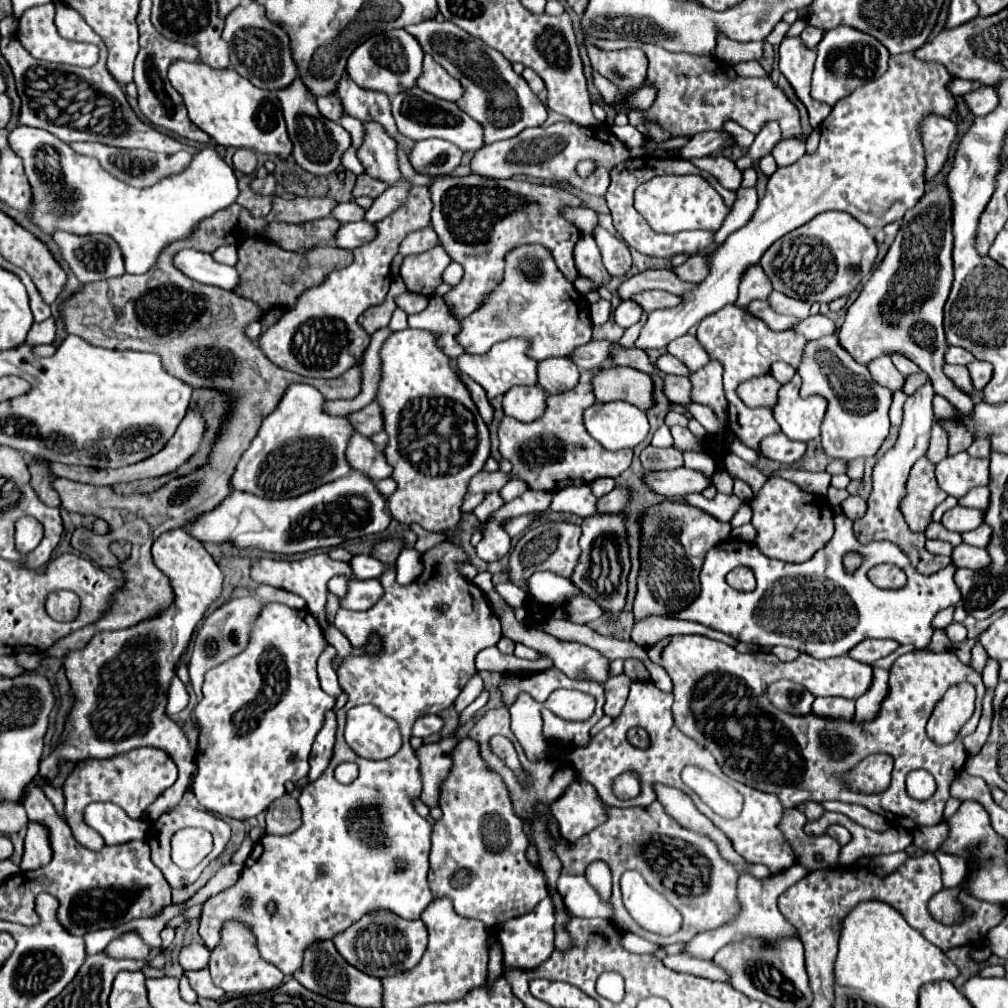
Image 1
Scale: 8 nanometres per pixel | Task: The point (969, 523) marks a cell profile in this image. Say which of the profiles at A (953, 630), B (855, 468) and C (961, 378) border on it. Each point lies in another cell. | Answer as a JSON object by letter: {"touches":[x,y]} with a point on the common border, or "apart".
{"A":"apart","B":"apart","C":"apart"}

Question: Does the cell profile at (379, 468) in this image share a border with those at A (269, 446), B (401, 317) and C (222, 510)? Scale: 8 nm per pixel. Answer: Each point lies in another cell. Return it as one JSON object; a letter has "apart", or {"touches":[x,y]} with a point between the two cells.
{"A":{"touches":[346,451]},"B":"apart","C":{"touches":[364,474]}}

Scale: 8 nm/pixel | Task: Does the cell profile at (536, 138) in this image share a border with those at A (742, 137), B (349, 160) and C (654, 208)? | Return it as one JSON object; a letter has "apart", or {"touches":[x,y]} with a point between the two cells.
{"A":"apart","B":"apart","C":"apart"}

